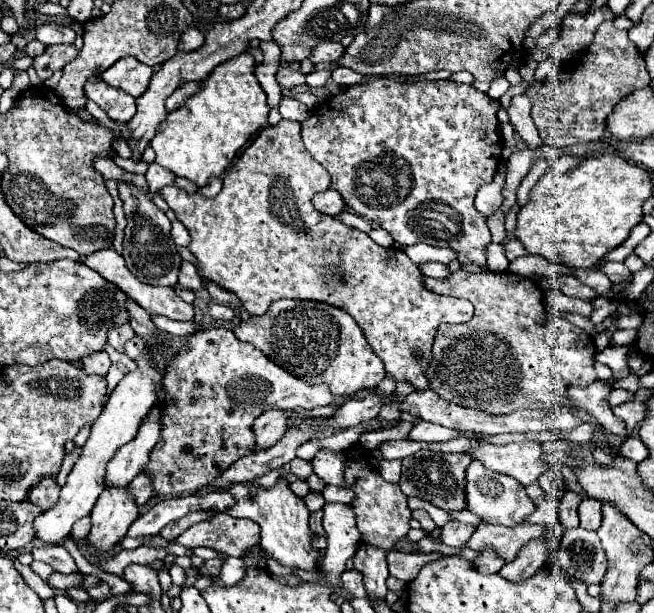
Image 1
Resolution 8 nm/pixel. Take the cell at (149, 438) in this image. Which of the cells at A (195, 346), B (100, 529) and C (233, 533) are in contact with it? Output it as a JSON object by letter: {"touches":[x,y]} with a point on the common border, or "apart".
{"A":{"touches":[158,437]},"B":{"touches":[116,487]},"C":"apart"}

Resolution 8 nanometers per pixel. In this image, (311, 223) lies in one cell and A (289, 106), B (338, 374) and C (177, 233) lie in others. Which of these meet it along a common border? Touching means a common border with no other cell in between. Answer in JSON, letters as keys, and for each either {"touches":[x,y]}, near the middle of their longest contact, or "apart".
{"A":{"touches":[292,120]},"B":{"touches":[338,308]},"C":{"touches":[186,230]}}

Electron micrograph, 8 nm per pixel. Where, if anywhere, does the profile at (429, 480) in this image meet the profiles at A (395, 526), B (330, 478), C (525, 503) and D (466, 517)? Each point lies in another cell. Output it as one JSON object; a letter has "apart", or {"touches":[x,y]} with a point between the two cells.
{"A":{"touches":[402,491]},"B":"apart","C":{"touches":[465,484]},"D":{"touches":[456,510]}}

